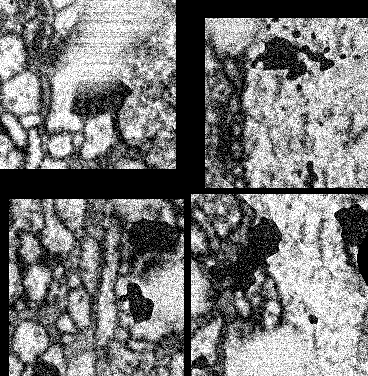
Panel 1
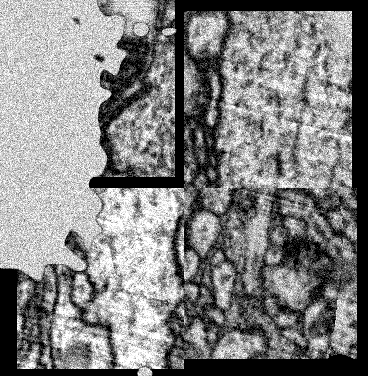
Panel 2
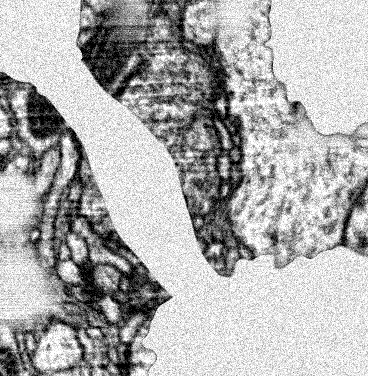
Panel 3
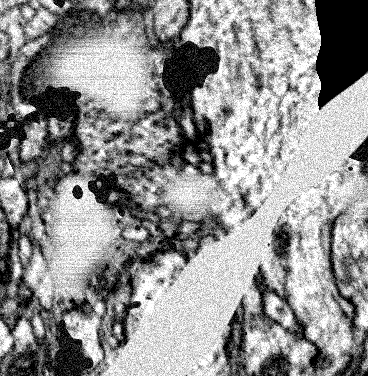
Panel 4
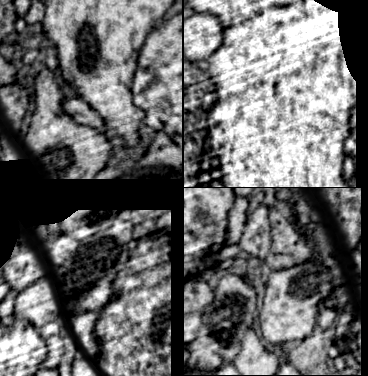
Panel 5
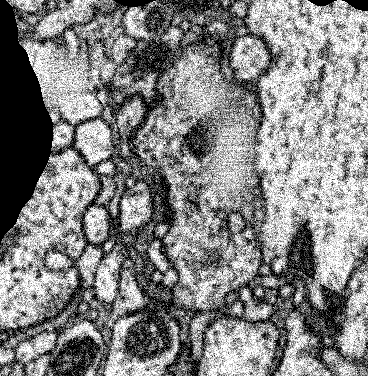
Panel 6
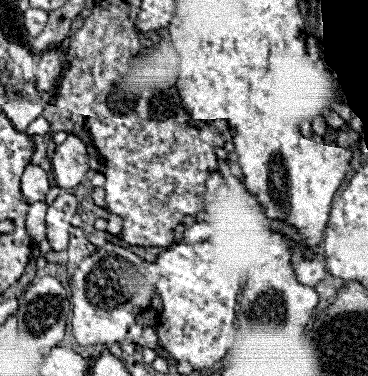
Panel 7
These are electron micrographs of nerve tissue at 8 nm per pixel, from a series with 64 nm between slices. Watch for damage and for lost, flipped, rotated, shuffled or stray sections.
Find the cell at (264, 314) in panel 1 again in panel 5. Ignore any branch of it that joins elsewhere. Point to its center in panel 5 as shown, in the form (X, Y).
(78, 110)

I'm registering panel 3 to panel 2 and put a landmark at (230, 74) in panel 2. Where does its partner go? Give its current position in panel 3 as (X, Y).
(229, 58)

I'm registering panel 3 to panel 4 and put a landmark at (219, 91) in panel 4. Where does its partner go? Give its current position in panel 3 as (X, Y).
(250, 90)

